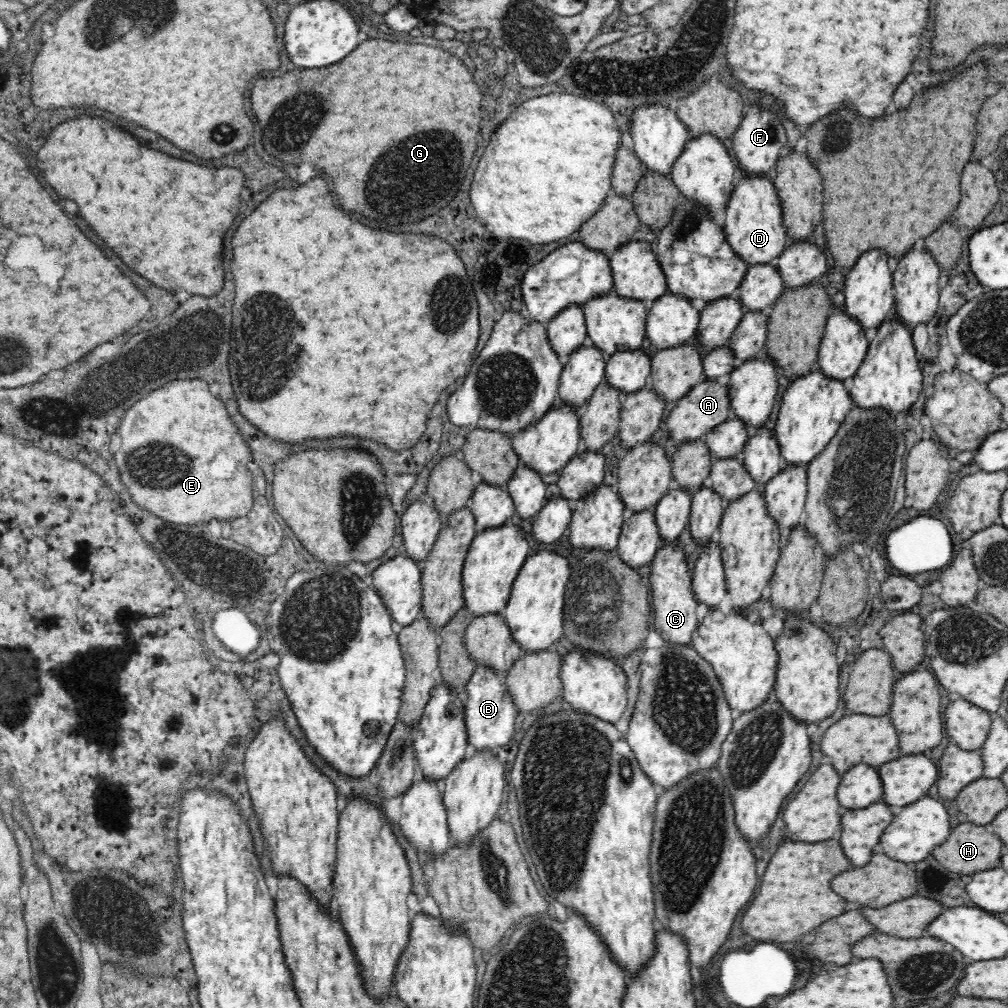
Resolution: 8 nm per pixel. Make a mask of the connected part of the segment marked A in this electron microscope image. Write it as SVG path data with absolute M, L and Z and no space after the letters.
M704 381L696 388L692 388L692 392L686 398L682 398L678 404L675 404L666 420L666 426L669 436L680 443L678 446L682 446L682 444L702 441L704 436L733 417L734 411L731 410L729 389L725 383Z

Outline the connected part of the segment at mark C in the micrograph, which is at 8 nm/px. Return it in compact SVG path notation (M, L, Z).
M660 542L656 556L651 562L651 575L649 581L652 589L652 604L654 605L654 624L657 636L666 643L682 647L692 647L695 630L699 627L696 617L698 602L694 599L692 591L692 578L688 572L688 564L682 548L678 543Z

